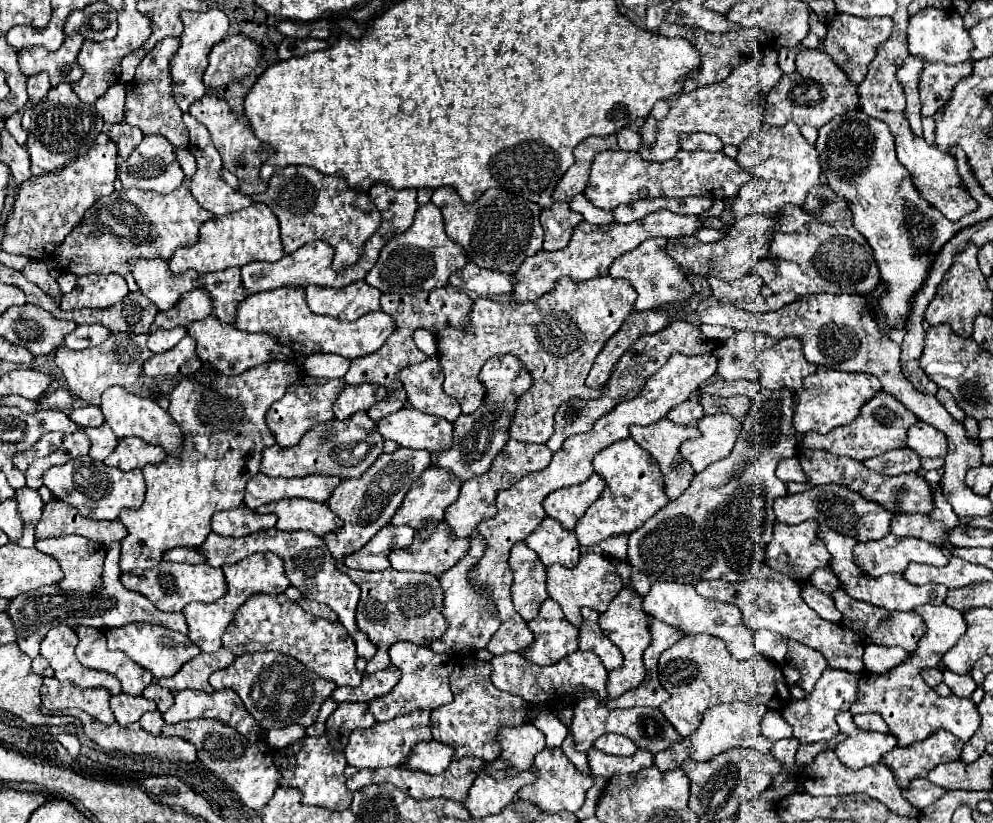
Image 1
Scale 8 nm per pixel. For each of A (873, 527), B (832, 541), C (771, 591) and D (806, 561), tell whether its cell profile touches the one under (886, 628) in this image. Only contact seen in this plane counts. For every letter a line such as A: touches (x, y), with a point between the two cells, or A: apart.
A: apart
B: touches (871, 603)
C: touches (854, 631)
D: apart

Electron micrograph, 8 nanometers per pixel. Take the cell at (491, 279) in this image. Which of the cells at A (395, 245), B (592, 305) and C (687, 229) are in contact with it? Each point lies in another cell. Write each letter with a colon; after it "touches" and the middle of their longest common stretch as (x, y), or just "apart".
A: touches (455, 271)
B: touches (490, 297)
C: touches (511, 286)

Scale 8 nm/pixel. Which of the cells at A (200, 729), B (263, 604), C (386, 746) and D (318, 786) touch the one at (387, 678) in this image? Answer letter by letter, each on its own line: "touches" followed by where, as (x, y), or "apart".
A: apart
B: touches (352, 686)
C: apart
D: touches (353, 701)

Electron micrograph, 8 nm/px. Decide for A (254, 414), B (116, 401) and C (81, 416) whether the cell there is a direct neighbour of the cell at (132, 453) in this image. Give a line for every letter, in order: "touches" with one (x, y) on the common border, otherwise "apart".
A: touches (154, 463)
B: touches (146, 441)
C: apart

